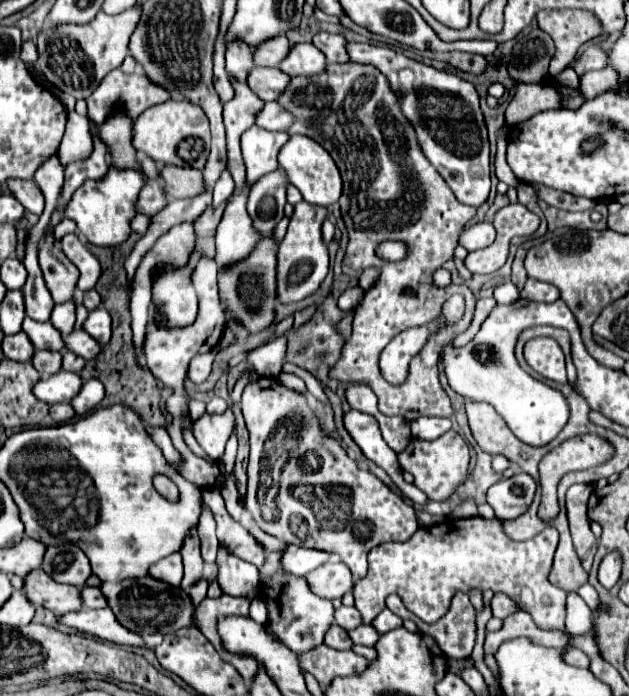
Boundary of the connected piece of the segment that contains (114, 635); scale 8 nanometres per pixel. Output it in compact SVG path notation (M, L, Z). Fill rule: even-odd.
M104 608L104 610L80 610L80 612L72 612L68 616L62 616L60 618L62 624L66 626L72 626L84 634L92 634L100 640L108 640L108 642L114 642L114 644L120 644L120 646L132 646L132 648L152 648L148 646L140 634L124 628L114 612L110 608Z

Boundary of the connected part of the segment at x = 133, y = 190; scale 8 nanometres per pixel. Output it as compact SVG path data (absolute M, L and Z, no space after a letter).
M110 166L104 180L86 180L64 206L64 216L74 220L82 238L96 246L118 246L130 234L130 218L136 214L134 202L140 188L144 186L144 176L134 170L116 170Z

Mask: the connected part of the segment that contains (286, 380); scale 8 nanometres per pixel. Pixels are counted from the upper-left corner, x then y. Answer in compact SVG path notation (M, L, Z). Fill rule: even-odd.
M280 373L278 380L289 389L295 390L303 395L306 394L305 382L298 376L290 373Z

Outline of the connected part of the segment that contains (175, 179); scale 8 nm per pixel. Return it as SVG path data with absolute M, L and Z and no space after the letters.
M162 166L160 178L164 180L164 192L172 198L192 198L202 192L202 172L194 168Z

